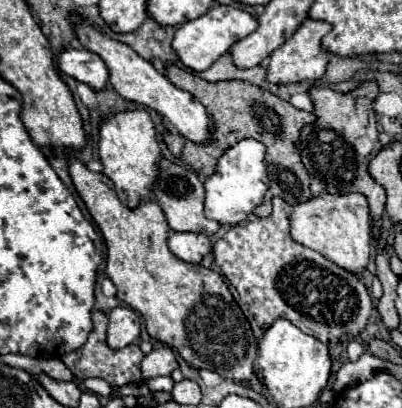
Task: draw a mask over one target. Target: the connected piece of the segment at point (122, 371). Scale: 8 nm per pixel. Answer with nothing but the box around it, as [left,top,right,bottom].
[62,310,144,388]

